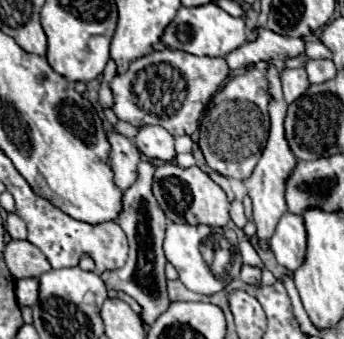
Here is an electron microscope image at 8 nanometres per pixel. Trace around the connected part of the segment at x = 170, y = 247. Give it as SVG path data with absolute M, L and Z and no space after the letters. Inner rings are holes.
M168 222L168 226L166 226L166 238L164 238L164 252L166 252L168 262L178 270L180 282L188 290L198 292L198 294L220 292L228 284L228 278L236 276L236 270L242 264L242 258L240 258L240 252L238 252L236 234L232 230L228 230L228 228L218 230L218 228L208 228L208 226L202 226L202 224L190 226L188 222L186 224ZM216 234L220 234L218 246L230 250L230 260L228 260L228 264L226 264L224 270L212 266L212 252L210 250L214 250L214 246L216 246L216 238L214 238Z

